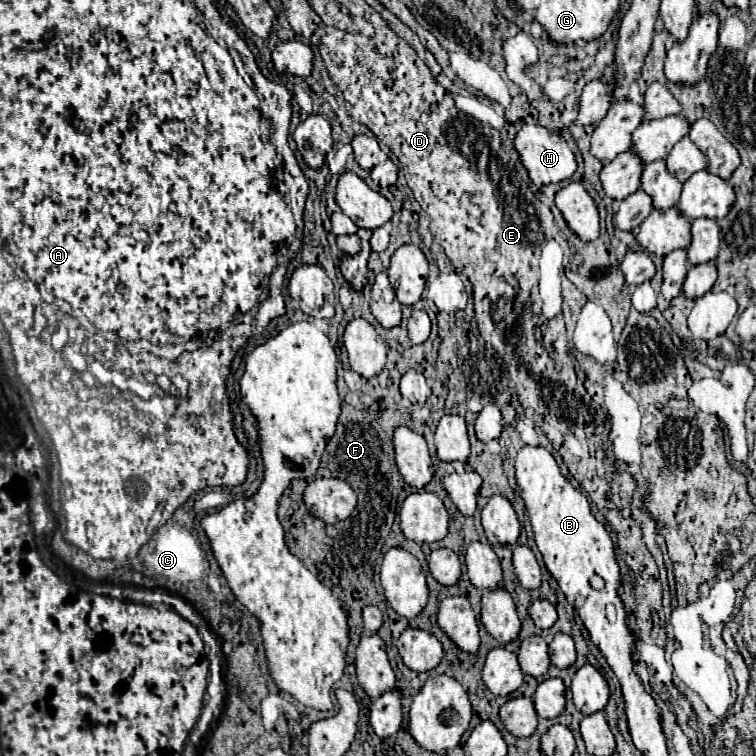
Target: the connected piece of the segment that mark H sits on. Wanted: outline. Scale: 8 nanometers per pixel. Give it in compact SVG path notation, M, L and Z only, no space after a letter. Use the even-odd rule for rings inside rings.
M526 125L526 127L522 127L522 129L516 133L514 145L516 145L516 151L518 151L520 157L522 157L524 167L528 169L530 179L532 179L536 185L560 183L560 181L564 181L564 179L570 179L570 177L576 173L576 169L578 169L576 155L574 155L574 151L568 147L566 139L564 139L562 135L558 135L556 131L544 129L544 127L540 127L540 125Z

